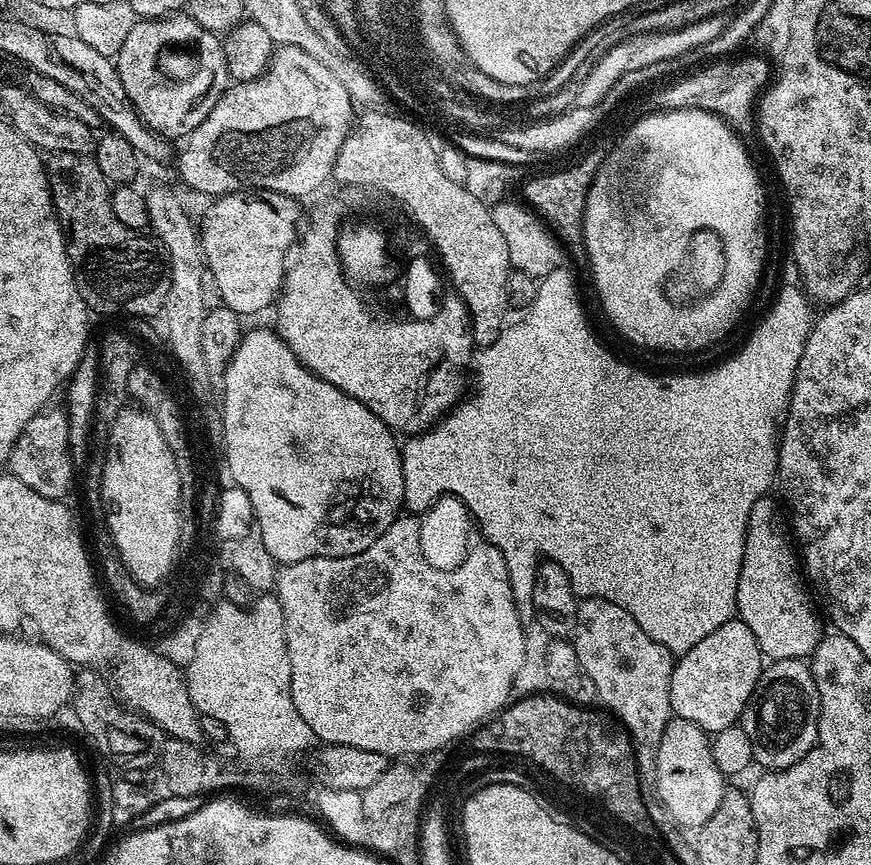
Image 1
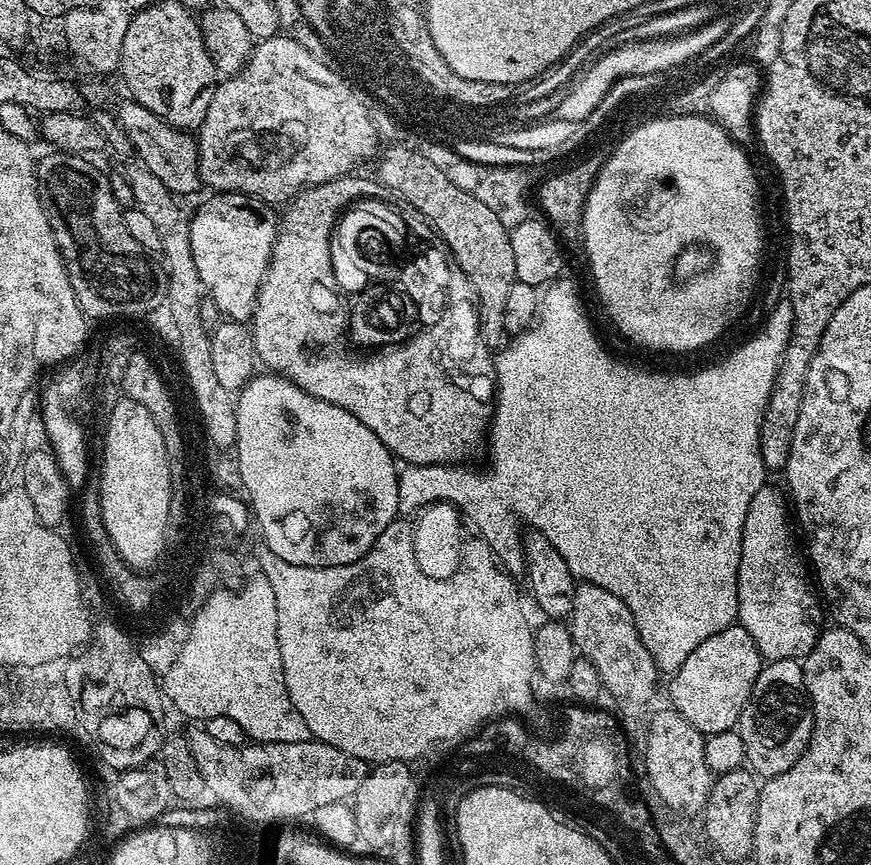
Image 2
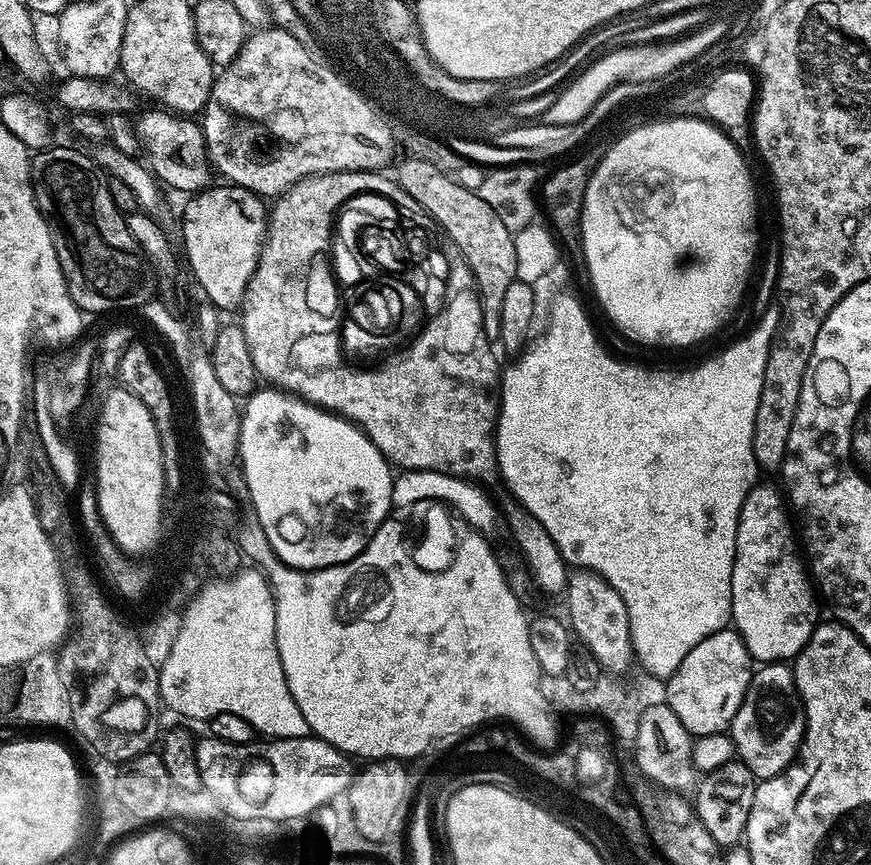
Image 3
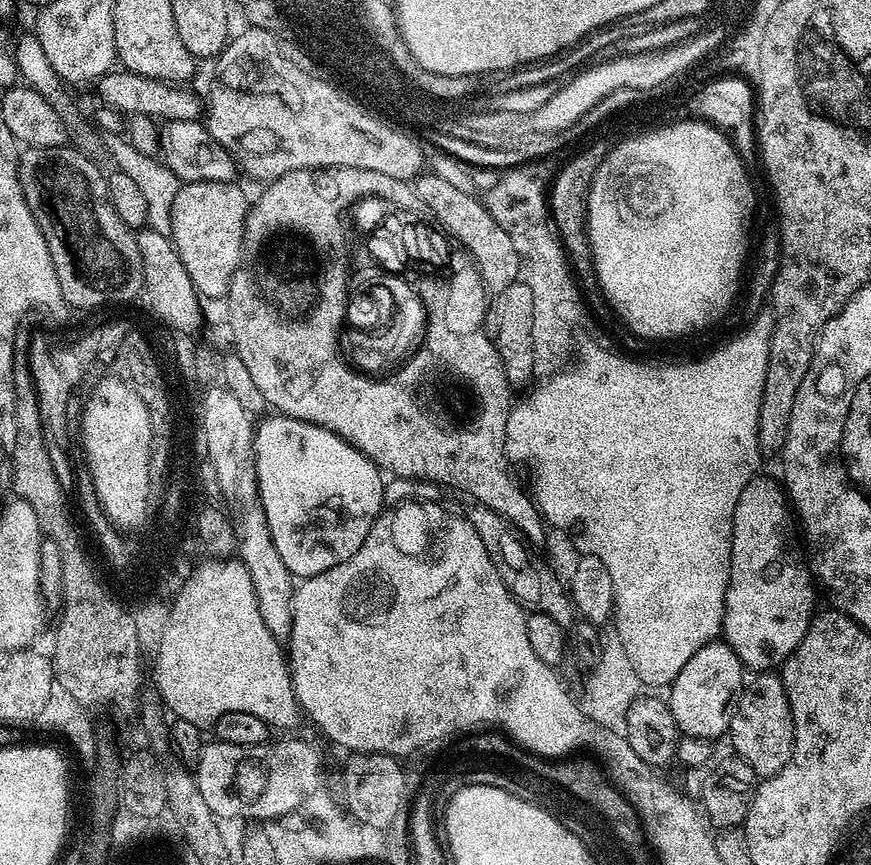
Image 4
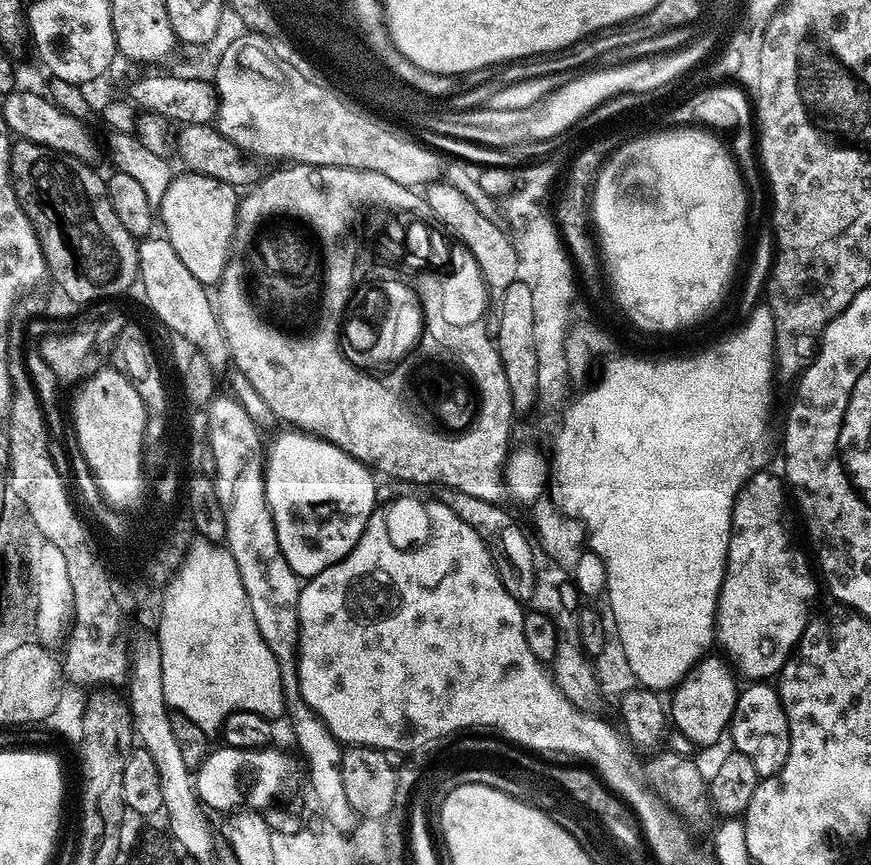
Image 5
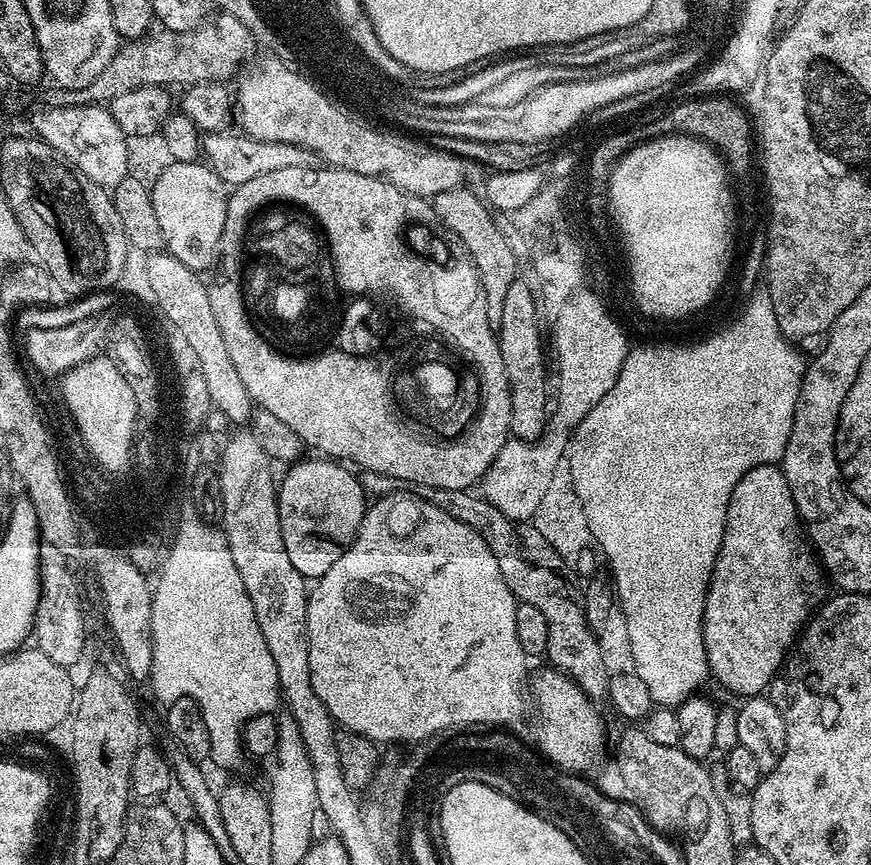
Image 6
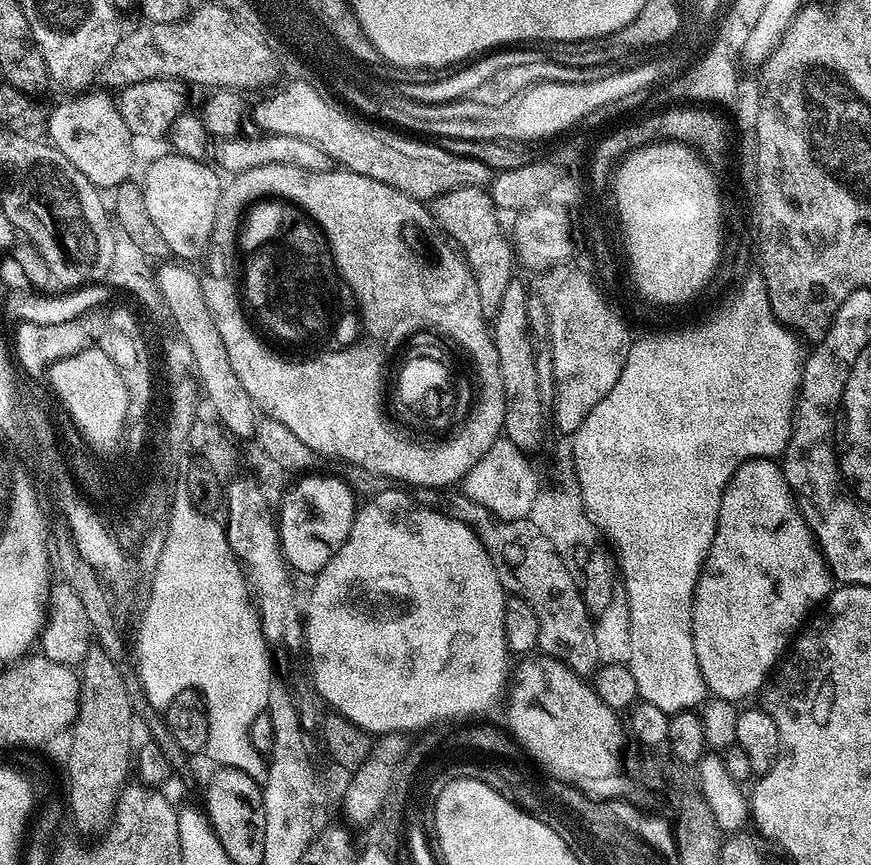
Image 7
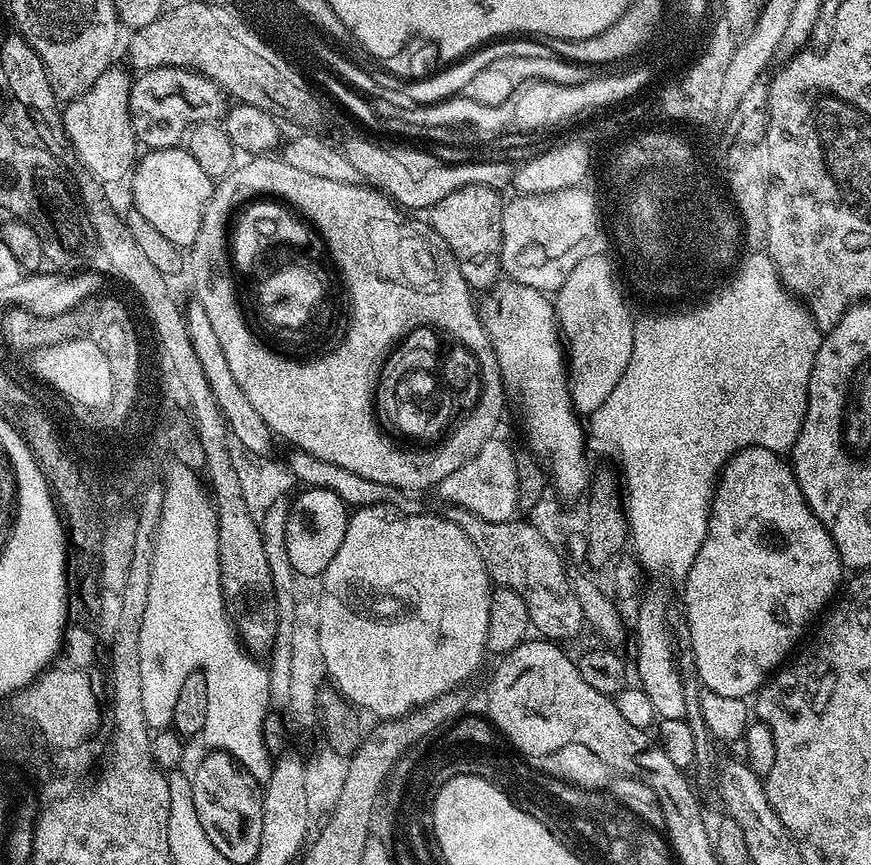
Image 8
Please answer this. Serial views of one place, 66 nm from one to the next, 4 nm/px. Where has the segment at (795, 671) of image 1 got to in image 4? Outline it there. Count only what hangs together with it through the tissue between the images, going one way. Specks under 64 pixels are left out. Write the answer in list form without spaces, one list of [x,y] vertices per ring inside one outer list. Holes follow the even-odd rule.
[[[760,674],[752,679],[747,681],[746,690],[741,692],[736,702],[727,735],[732,736],[731,751],[745,760],[757,777],[767,778],[778,774],[786,762],[790,762],[790,754],[794,750],[794,718],[790,714],[790,702],[779,675]]]

